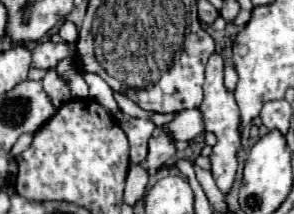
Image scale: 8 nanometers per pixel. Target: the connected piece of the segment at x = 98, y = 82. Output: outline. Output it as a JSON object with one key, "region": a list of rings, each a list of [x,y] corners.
{"region":[[[77,63],[77,67],[79,67],[79,73],[83,75],[83,79],[85,79],[87,85],[89,85],[89,97],[95,99],[95,101],[99,101],[111,115],[115,115],[115,113],[119,111],[119,107],[117,107],[117,103],[115,103],[115,99],[113,99],[111,87],[109,87],[99,75],[85,71],[79,63]]]}

